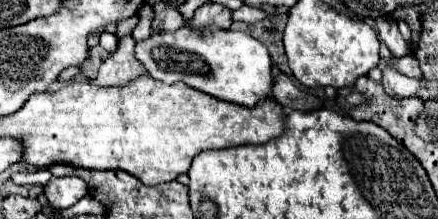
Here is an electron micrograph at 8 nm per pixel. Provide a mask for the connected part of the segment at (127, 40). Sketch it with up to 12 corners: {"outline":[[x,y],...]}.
{"outline":[[133,36],[101,64],[97,86],[123,86],[145,74]]}

